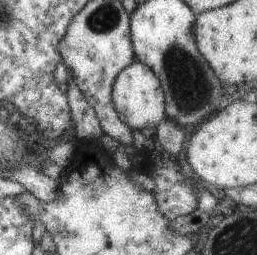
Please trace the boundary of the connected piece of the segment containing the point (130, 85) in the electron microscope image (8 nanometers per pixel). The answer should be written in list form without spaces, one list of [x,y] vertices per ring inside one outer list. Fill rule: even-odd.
[[[141,62],[131,63],[117,75],[112,87],[112,98],[121,121],[130,129],[157,127],[166,118],[166,97],[161,82],[155,73]]]

